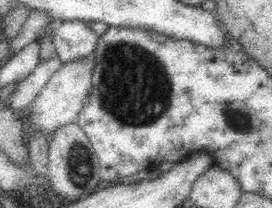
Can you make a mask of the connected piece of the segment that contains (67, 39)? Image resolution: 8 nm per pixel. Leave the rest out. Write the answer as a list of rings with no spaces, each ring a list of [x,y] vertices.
[[[83,20],[62,22],[54,31],[53,44],[60,65],[81,62],[94,54],[98,35]]]

